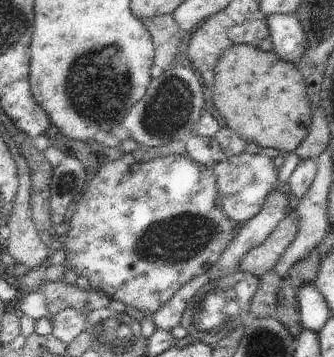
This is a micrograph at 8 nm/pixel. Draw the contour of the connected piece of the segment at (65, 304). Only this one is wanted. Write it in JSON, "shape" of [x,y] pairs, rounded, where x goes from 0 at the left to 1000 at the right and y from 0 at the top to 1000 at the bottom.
{"shape":[[[129,790],[111,810],[132,821],[144,849],[144,888],[153,894],[201,863],[249,868],[260,852],[260,815],[195,790]]]}

